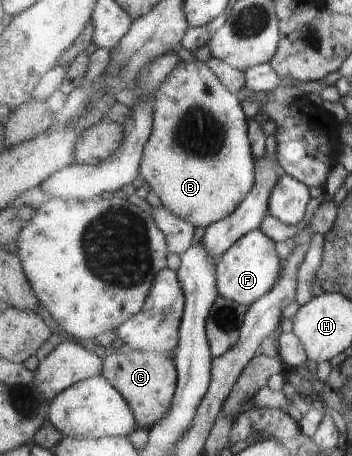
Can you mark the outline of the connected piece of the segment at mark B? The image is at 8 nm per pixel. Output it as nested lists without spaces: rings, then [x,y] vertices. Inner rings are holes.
[[[195,59],[182,61],[180,67],[165,81],[155,101],[154,133],[145,149],[141,174],[170,211],[208,229],[229,218],[252,194],[256,187],[256,153],[250,136],[250,119],[243,111],[241,99],[224,85],[207,62]]]

